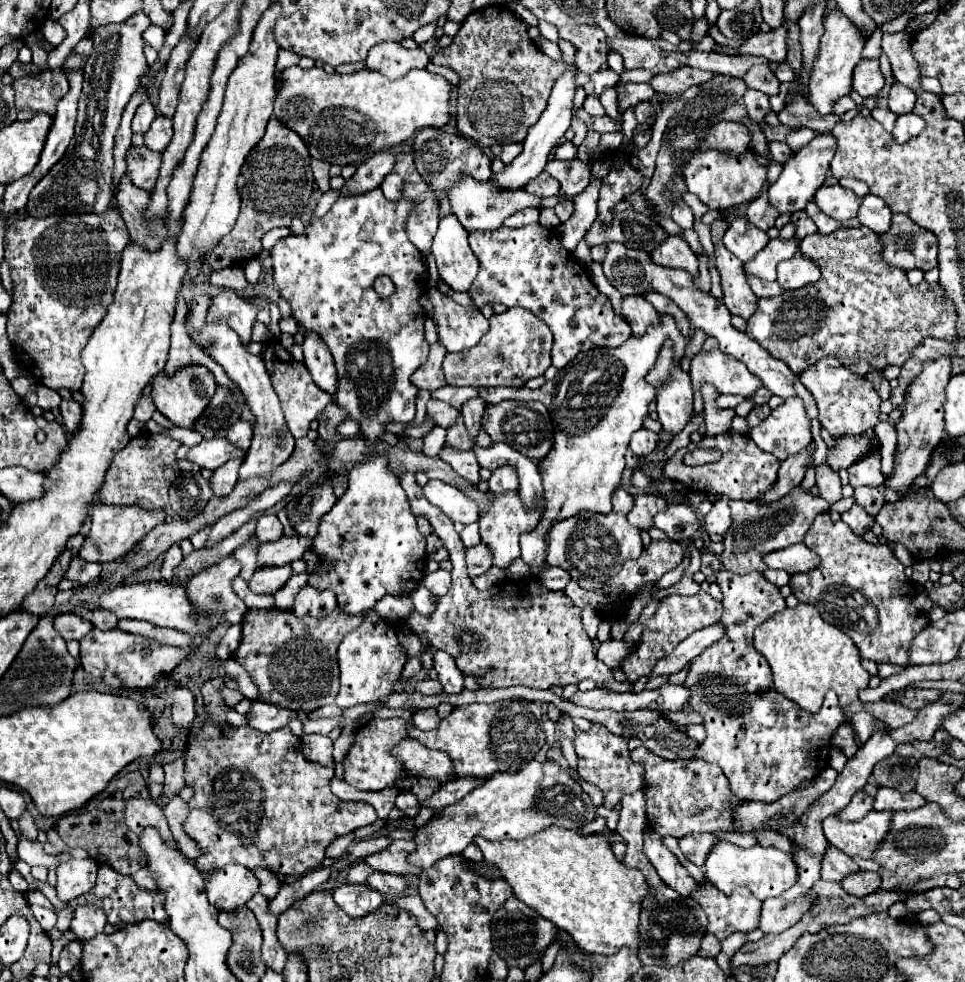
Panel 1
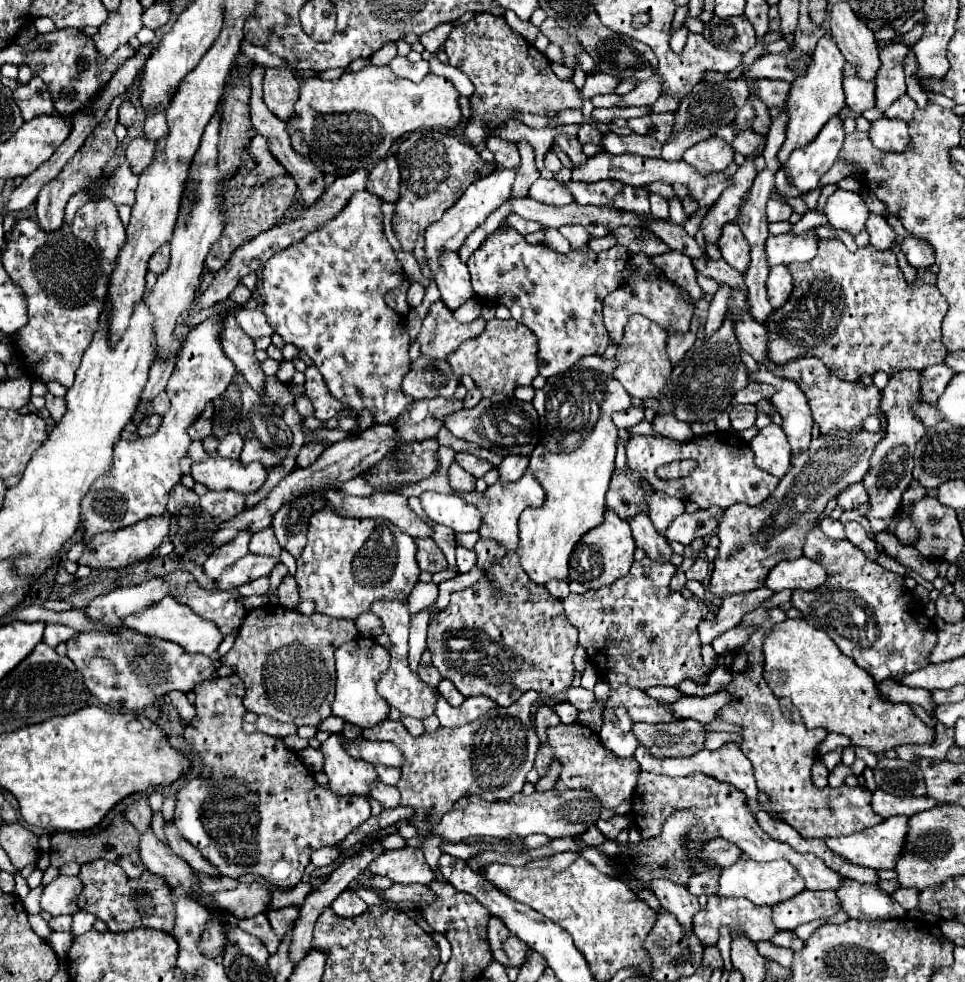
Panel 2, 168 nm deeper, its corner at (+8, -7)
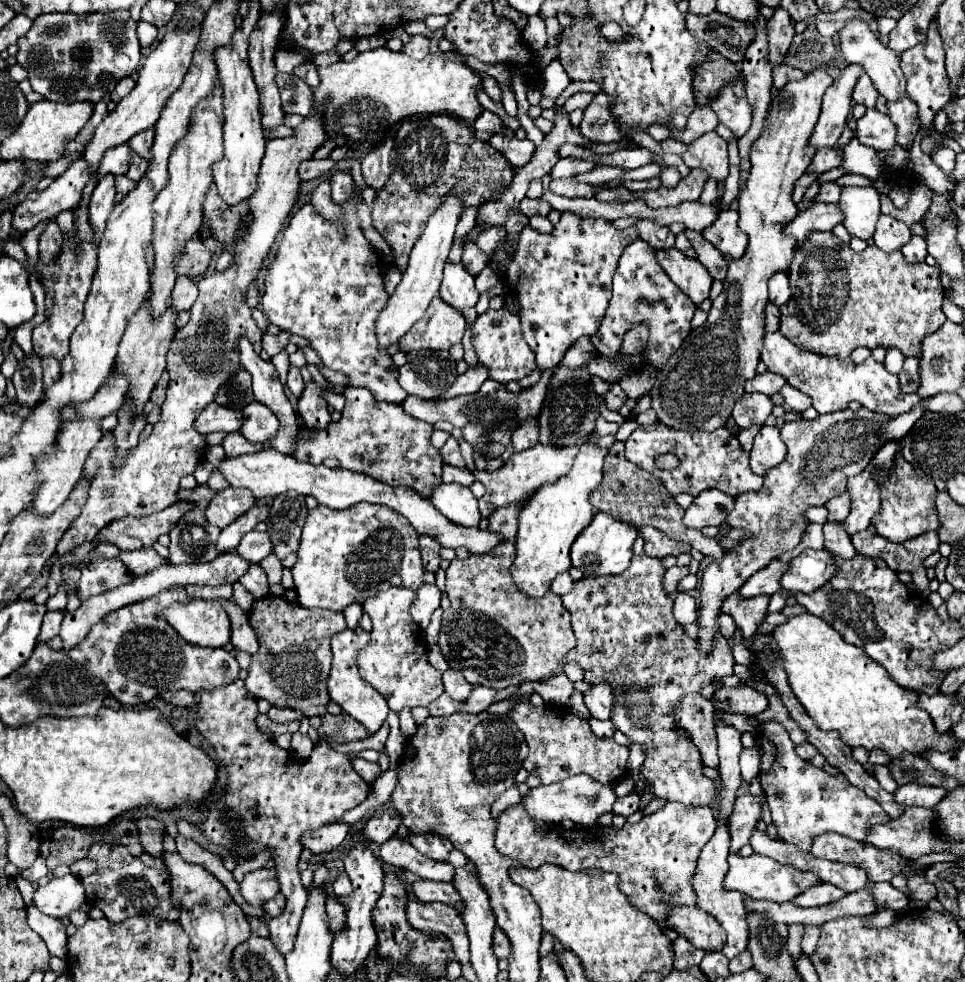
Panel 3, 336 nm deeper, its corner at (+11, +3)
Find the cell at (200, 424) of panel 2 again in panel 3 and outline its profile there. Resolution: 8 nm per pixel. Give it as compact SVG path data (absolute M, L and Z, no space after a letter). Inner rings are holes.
M211 402L207 408L203 408L203 412L199 414L199 418L195 420L195 428L201 434L209 434L209 432L237 432L243 424L243 414L239 410L231 410L231 408L221 408L217 402Z

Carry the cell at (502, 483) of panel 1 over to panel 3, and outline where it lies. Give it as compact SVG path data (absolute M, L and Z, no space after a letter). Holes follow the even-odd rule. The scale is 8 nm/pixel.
M529 416L527 420L523 420L517 430L513 432L513 446L515 446L515 452L519 450L525 450L529 446L535 446L539 442L539 420L537 416Z

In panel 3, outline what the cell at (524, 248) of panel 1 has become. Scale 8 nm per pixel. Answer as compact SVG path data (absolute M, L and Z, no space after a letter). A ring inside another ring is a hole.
M571 212L561 214L553 234L523 228L505 278L521 302L523 338L535 352L541 370L555 368L573 340L597 332L611 300L611 278L617 262L625 246L637 238L633 226L617 230L609 220L585 220Z

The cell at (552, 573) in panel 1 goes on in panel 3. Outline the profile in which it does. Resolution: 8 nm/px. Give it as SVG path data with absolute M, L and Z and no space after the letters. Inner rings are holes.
M569 572L557 574L557 576L553 578L553 582L551 582L551 592L557 594L557 596L567 594L571 588L573 588L573 578L569 576Z

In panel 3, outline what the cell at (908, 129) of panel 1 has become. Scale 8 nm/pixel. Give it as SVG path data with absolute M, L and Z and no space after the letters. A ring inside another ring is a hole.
M867 110L861 120L857 120L857 140L875 150L891 150L895 146L895 128L887 114L877 110Z

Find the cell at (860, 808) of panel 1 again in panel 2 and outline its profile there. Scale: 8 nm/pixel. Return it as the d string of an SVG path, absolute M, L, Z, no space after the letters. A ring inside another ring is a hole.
M754 608L752 612L744 614L738 628L754 628L754 634L750 634L748 642L736 650L732 656L732 664L728 672L732 674L732 680L722 688L722 692L730 694L730 702L718 712L718 720L730 722L740 726L738 732L742 736L742 742L738 748L744 752L744 756L754 766L754 776L758 782L758 790L768 794L772 804L770 812L784 818L792 828L796 828L804 838L824 838L824 836L848 836L854 832L860 832L868 826L874 826L882 822L878 814L872 812L870 800L872 792L856 786L840 786L840 788L826 788L820 790L812 786L812 764L818 760L818 744L826 738L826 728L806 730L800 722L800 714L796 714L796 706L788 702L788 698L776 698L772 690L768 690L764 678L762 678L762 666L764 656L760 654L764 634L778 622L784 622L786 614L778 608ZM760 660L760 680L756 674L756 666Z

